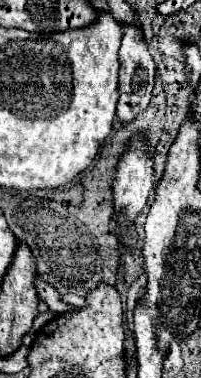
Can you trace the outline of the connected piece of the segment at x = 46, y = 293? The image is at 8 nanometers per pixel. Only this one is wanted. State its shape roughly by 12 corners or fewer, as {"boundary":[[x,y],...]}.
{"boundary":[[35,279],[39,299],[55,313],[73,307],[59,301],[59,293],[43,279]]}

